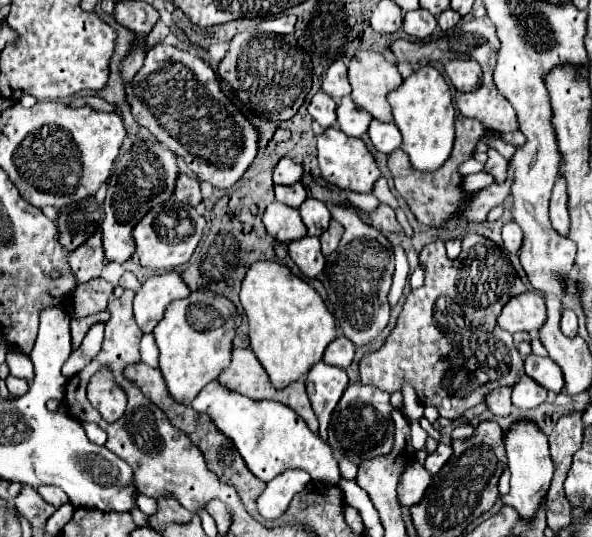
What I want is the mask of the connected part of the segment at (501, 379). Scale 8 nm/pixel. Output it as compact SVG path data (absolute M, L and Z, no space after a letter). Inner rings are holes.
M479 234L465 236L463 252L457 260L447 258L443 242L427 244L419 260L427 268L425 284L407 296L387 344L363 356L359 364L361 382L389 394L401 390L403 382L407 382L417 392L421 404L435 406L439 416L455 420L463 416L465 410L481 404L491 390L513 386L523 372L523 358L511 334L497 326L497 316L511 296L527 288L507 260L507 254ZM501 348L505 348L505 356L497 354L503 352ZM457 360L461 360L461 364L457 364ZM469 394L473 394L473 400L467 400Z

